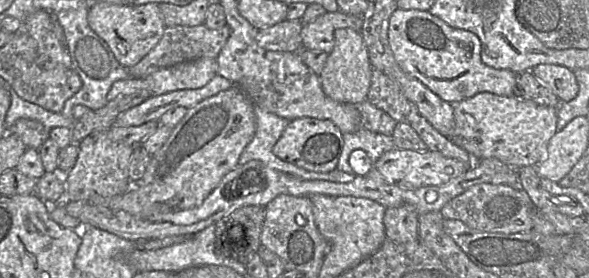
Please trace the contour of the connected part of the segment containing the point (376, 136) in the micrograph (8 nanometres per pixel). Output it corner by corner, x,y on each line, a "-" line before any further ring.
365,128
352,133
343,134
343,149
337,164
337,170
348,174
356,173
349,164
350,155
354,151
363,151
374,165
380,157
394,147
392,136
386,136

